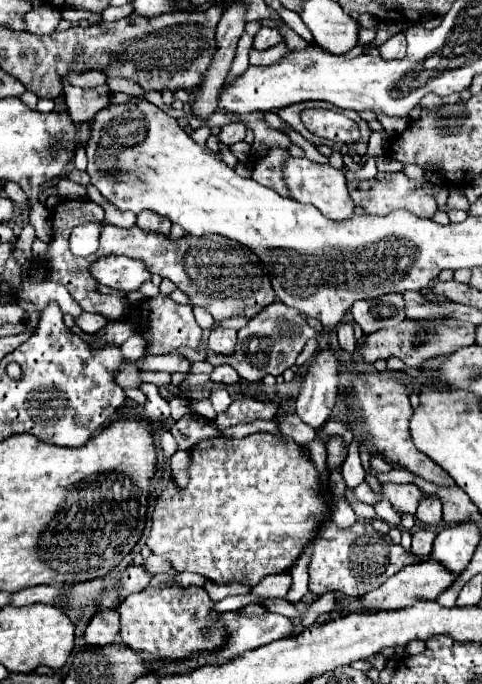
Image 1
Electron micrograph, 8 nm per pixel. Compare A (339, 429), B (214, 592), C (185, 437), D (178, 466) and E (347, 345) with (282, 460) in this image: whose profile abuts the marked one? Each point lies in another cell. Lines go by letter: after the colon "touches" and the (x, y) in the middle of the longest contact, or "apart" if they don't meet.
A: apart
B: touches (228, 583)
C: touches (202, 439)
D: touches (187, 474)
E: apart

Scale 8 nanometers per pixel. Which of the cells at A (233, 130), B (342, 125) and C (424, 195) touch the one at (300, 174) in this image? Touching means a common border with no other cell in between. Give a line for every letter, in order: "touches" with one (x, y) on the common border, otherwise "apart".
A: apart
B: apart
C: touches (349, 194)

